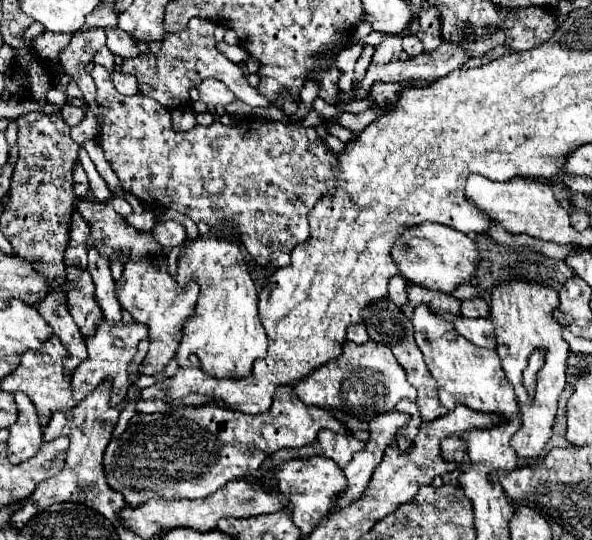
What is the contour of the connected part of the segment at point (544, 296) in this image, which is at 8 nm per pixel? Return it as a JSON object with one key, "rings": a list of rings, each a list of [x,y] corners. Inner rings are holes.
{"rings":[[[510,281],[504,285],[498,285],[492,293],[492,309],[490,309],[490,321],[496,329],[496,351],[502,361],[502,369],[506,373],[506,379],[516,391],[518,407],[520,407],[520,429],[512,435],[512,449],[522,459],[538,457],[548,443],[552,435],[552,423],[556,417],[556,405],[558,397],[566,387],[566,359],[568,359],[568,343],[562,337],[562,327],[552,317],[552,311],[558,307],[558,295],[552,287],[540,285],[540,283],[528,283],[528,281]],[[536,351],[544,351],[544,365],[538,373],[538,387],[534,397],[528,397],[524,385],[522,385],[522,371],[528,365],[528,357]]]}

